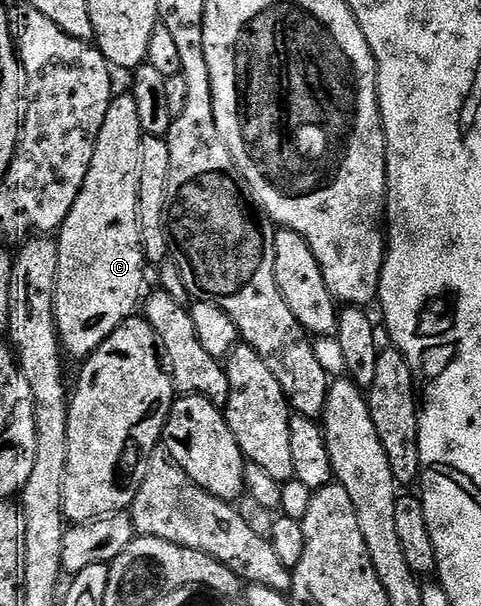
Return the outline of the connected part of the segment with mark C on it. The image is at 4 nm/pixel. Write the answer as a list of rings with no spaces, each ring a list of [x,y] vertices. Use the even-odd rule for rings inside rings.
[[[124,92],[124,94],[117,93],[113,97],[110,108],[106,112],[106,120],[102,120],[102,128],[98,132],[98,140],[96,141],[96,147],[94,148],[94,160],[90,160],[90,172],[86,172],[86,180],[82,184],[82,188],[78,192],[78,200],[74,200],[74,208],[70,208],[70,216],[66,216],[66,220],[61,224],[58,237],[56,238],[56,247],[58,248],[58,270],[56,272],[56,287],[54,288],[52,308],[54,310],[54,316],[56,317],[56,333],[60,336],[60,344],[63,353],[67,355],[69,359],[77,358],[77,360],[83,360],[92,354],[102,344],[102,340],[106,340],[106,336],[110,336],[110,332],[114,332],[114,328],[118,328],[126,321],[127,318],[133,317],[137,313],[138,307],[142,302],[142,294],[140,298],[140,289],[144,286],[144,266],[146,267],[146,259],[144,256],[144,247],[140,245],[140,141],[146,137],[142,124],[138,120],[138,106],[132,99],[131,93]]]

